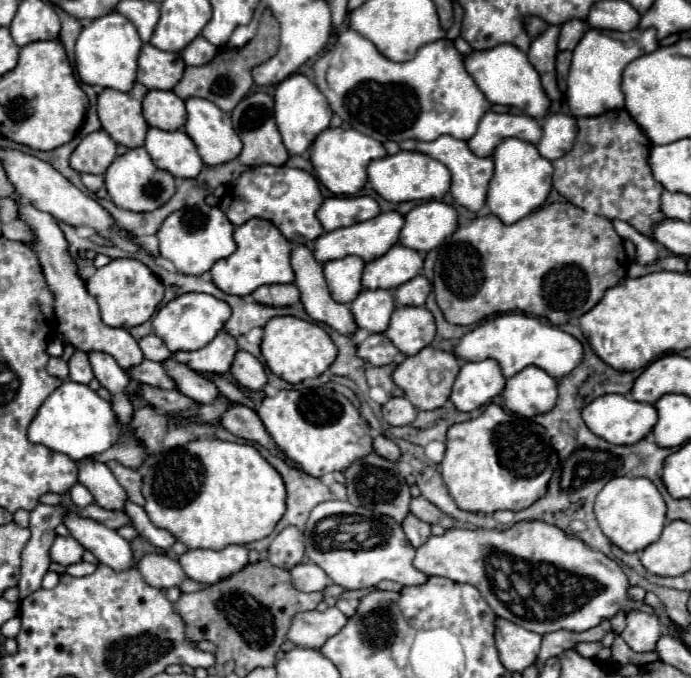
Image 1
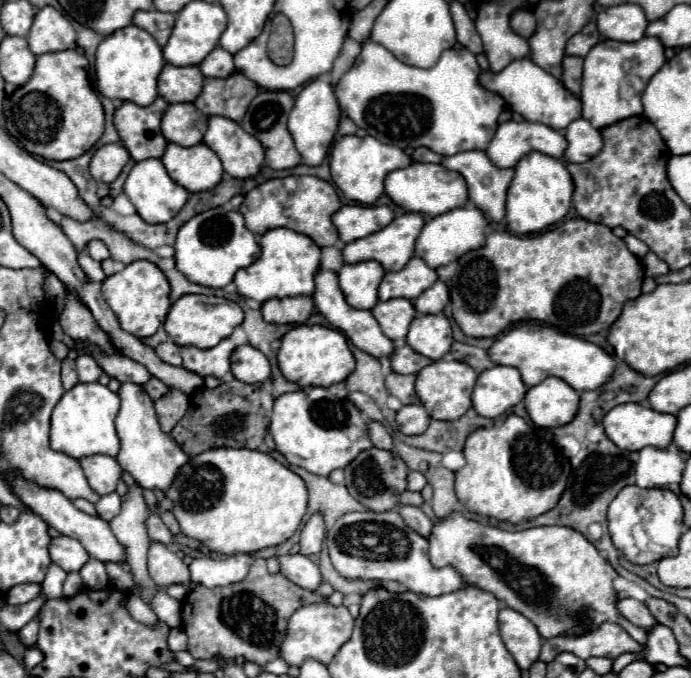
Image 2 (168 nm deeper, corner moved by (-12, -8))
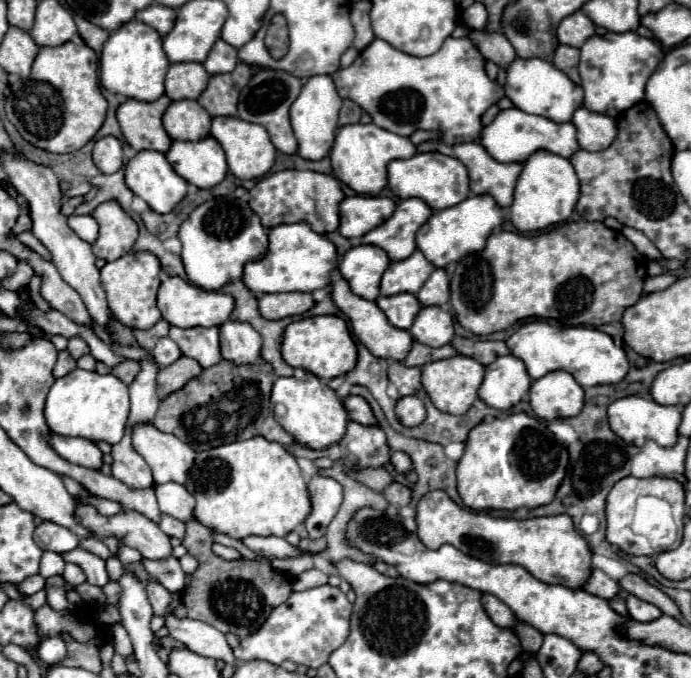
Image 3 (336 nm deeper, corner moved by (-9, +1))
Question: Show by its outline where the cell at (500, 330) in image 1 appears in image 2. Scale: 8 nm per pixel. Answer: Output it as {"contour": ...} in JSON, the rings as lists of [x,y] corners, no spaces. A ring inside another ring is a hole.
{"contour":[[[524,323],[502,333],[488,349],[488,355],[494,365],[516,367],[526,387],[534,387],[548,375],[554,375],[564,379],[576,391],[592,391],[606,383],[616,367],[614,359],[598,345],[538,323]]]}

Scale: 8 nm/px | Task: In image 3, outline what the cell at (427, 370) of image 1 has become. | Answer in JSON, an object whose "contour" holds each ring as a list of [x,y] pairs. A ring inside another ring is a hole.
{"contour":[[[461,354],[447,358],[447,360],[431,362],[429,366],[421,368],[421,382],[423,382],[423,388],[427,390],[431,402],[441,412],[455,414],[455,416],[465,414],[471,408],[471,404],[477,400],[477,390],[483,382],[483,376],[485,376],[485,366],[479,364],[477,360],[473,360],[469,356],[461,356]]]}

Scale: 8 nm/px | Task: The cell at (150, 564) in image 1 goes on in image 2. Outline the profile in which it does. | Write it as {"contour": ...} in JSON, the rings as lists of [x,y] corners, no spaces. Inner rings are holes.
{"contour":[[[152,543],[148,551],[148,573],[152,581],[166,589],[170,585],[188,585],[190,583],[190,571],[188,565],[164,543]]]}

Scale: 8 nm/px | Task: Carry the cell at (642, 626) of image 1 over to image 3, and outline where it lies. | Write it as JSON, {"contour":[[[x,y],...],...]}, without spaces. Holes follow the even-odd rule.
{"contour":[[[593,568],[591,574],[589,574],[589,580],[587,580],[587,584],[585,584],[585,590],[587,590],[589,594],[601,596],[601,598],[605,598],[605,600],[611,600],[621,588],[619,588],[617,582],[611,580],[605,572]]]}

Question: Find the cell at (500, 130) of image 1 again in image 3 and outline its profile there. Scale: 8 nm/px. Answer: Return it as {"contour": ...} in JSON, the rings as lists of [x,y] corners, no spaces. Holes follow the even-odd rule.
{"contour":[[[517,108],[501,110],[489,126],[483,126],[481,146],[485,146],[485,150],[489,150],[493,158],[497,158],[497,162],[525,162],[531,154],[539,150],[547,150],[563,158],[571,158],[579,150],[577,128],[571,122],[557,124],[545,116],[525,114],[523,110]]]}

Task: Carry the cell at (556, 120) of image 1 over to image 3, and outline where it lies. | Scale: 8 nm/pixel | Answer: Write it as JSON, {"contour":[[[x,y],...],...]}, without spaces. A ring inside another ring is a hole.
{"contour":[[[583,106],[573,114],[573,124],[577,126],[579,146],[589,152],[599,152],[609,148],[619,132],[615,118],[591,112]]]}

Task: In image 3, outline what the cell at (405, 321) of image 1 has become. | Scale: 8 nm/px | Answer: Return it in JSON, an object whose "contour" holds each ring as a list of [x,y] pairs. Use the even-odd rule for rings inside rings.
{"contour":[[[425,306],[417,314],[409,332],[417,342],[441,348],[453,340],[453,316],[441,306]]]}

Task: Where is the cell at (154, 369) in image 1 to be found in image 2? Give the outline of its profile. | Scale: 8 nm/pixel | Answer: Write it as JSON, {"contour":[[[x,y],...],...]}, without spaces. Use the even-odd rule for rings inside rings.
{"contour":[[[94,355],[94,359],[100,363],[104,373],[118,379],[120,383],[130,381],[130,383],[146,385],[150,381],[150,377],[152,377],[142,363],[132,361],[128,357],[122,357],[122,355],[112,355],[112,359],[104,359],[104,355]]]}

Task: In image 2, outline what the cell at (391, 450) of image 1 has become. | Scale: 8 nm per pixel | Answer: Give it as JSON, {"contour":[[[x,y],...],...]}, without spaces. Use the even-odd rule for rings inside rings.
{"contour":[[[370,423],[368,429],[370,429],[370,441],[372,441],[374,447],[396,453],[396,449],[394,449],[394,445],[392,445],[392,437],[388,435],[388,431],[386,431],[380,423]]]}

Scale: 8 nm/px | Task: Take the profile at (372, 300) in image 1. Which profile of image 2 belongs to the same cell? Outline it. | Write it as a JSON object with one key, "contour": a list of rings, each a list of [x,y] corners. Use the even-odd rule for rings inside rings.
{"contour":[[[388,299],[388,301],[378,301],[376,307],[372,309],[374,319],[380,323],[382,333],[396,341],[404,339],[410,327],[410,321],[416,317],[416,309],[408,299]]]}

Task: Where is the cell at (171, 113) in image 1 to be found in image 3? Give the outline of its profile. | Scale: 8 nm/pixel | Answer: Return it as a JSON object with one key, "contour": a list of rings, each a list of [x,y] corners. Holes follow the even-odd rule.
{"contour":[[[195,100],[171,102],[169,110],[163,116],[163,126],[173,140],[197,142],[209,136],[211,118],[205,114],[205,108]]]}

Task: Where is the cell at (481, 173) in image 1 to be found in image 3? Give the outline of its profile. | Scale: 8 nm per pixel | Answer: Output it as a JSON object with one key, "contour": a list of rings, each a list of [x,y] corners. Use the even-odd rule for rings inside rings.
{"contour":[[[429,140],[429,142],[421,142],[417,146],[419,152],[441,152],[445,156],[453,156],[457,160],[461,160],[467,170],[469,170],[469,180],[471,180],[471,192],[473,194],[489,194],[495,198],[495,202],[505,208],[505,206],[511,206],[513,202],[513,190],[515,190],[515,184],[517,184],[517,178],[523,170],[523,164],[501,164],[497,160],[493,160],[487,150],[479,144],[479,142],[465,142],[465,144],[445,144],[441,140]]]}

